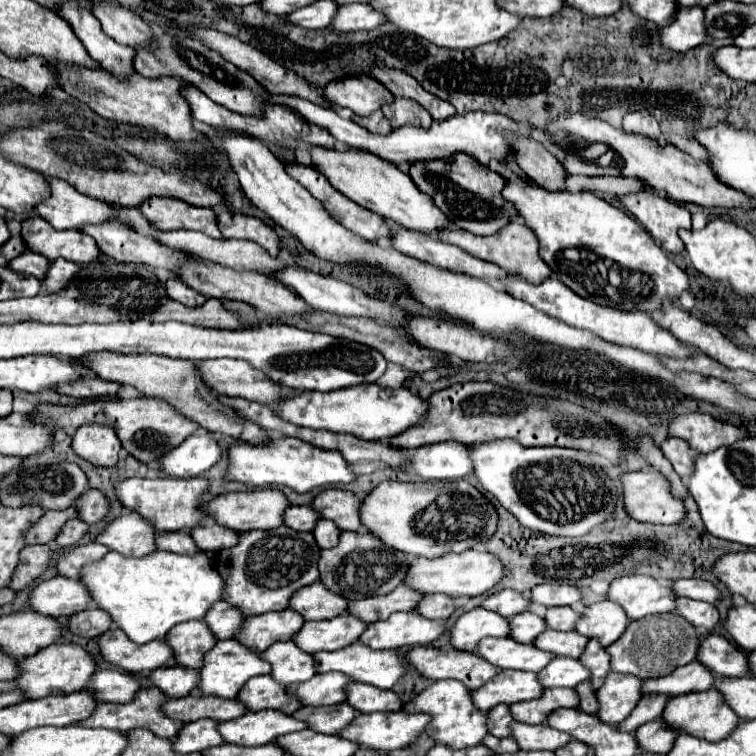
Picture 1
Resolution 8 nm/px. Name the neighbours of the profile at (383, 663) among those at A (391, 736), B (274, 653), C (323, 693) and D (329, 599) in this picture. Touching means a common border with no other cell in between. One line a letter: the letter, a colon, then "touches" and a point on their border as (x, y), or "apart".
A: apart
B: touches (315, 662)
C: touches (337, 671)
D: apart

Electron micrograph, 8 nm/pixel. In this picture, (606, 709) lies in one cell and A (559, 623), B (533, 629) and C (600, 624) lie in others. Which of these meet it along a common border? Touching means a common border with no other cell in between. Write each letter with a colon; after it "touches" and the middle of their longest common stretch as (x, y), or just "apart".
A: apart
B: apart
C: apart

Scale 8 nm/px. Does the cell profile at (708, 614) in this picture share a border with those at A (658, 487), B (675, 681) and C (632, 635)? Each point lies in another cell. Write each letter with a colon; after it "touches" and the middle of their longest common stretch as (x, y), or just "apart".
A: apart
B: apart
C: touches (689, 621)

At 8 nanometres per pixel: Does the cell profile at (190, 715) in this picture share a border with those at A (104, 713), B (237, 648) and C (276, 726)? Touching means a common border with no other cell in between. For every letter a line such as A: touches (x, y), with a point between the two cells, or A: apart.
A: touches (169, 715)
B: touches (215, 695)
C: touches (235, 717)

